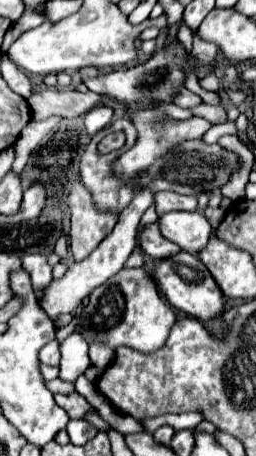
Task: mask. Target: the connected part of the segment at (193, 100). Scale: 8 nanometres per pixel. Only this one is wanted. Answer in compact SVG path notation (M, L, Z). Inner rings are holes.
M189 89L181 91L181 95L177 95L177 105L179 105L179 107L193 109L193 107L197 107L197 105L201 105L201 103L203 103L203 101L201 101L201 97L199 97L199 95L195 95L195 93L191 93Z

